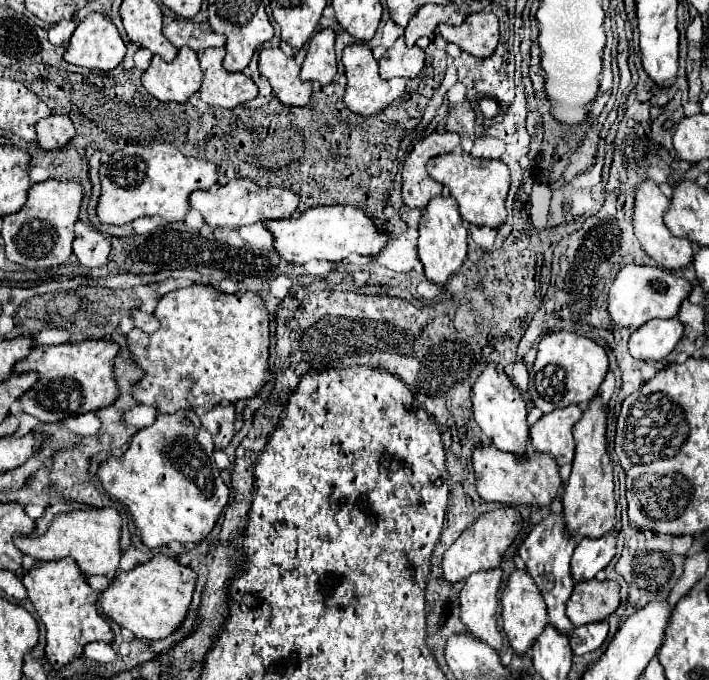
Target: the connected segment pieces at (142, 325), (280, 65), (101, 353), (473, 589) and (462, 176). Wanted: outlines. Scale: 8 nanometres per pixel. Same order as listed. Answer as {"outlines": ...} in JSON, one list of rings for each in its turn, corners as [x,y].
{"outlines":[[[[131,309],[129,315],[131,315],[135,327],[139,327],[141,331],[145,331],[145,333],[153,333],[153,331],[157,329],[157,319],[155,319],[153,313],[143,313],[141,309]]],[[[267,47],[259,53],[259,71],[269,79],[275,97],[285,105],[307,105],[311,99],[311,81],[299,79],[299,65],[279,47]]],[[[79,341],[63,345],[37,345],[27,359],[15,364],[15,373],[37,371],[39,379],[25,397],[23,411],[37,417],[41,423],[57,423],[87,411],[97,411],[113,405],[119,397],[119,385],[113,375],[119,345],[113,341]]],[[[501,569],[473,573],[459,593],[461,621],[481,641],[489,643],[495,651],[503,647],[501,633],[497,629],[497,591],[503,579]]],[[[447,153],[439,155],[427,161],[427,173],[439,181],[441,185],[447,185],[451,191],[451,197],[457,201],[461,217],[473,225],[487,225],[497,229],[505,217],[505,197],[509,191],[509,167],[501,159],[475,159],[467,153]]]]}

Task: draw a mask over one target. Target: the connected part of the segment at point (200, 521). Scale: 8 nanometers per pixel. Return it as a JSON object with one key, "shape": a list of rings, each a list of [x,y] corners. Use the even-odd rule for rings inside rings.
{"shape":[[[191,411],[159,415],[151,427],[145,427],[133,435],[129,449],[123,453],[123,457],[113,457],[105,461],[99,467],[97,475],[105,491],[131,509],[139,535],[149,549],[169,547],[169,543],[173,541],[183,545],[201,543],[213,531],[229,501],[229,487],[223,483],[213,459],[213,441],[209,433],[201,429],[199,419]]]}

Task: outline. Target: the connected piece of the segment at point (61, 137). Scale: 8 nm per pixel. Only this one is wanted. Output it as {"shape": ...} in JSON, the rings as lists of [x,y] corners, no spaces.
{"shape":[[[49,115],[37,123],[37,143],[45,151],[61,149],[75,135],[73,121],[69,115]]]}

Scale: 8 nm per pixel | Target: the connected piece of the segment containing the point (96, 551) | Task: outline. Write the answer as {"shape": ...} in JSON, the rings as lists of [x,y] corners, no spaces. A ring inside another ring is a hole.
{"shape":[[[69,503],[69,511],[55,515],[43,535],[17,535],[15,545],[33,559],[57,561],[63,557],[73,557],[83,571],[83,575],[113,575],[119,569],[121,559],[121,515],[107,507],[95,509],[83,503]]]}

